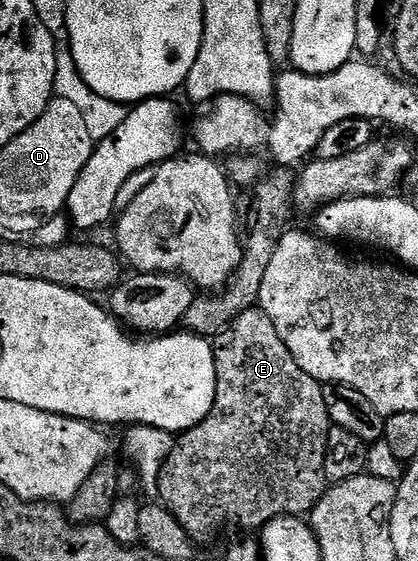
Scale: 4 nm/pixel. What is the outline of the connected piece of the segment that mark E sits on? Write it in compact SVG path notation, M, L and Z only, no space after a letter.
M259 308L242 312L230 328L214 339L216 399L210 412L194 428L176 438L176 446L164 461L158 498L186 528L193 543L208 542L227 526L259 531L276 518L308 516L326 489L324 453L328 439L328 413L324 386L302 372L278 336L270 316Z

